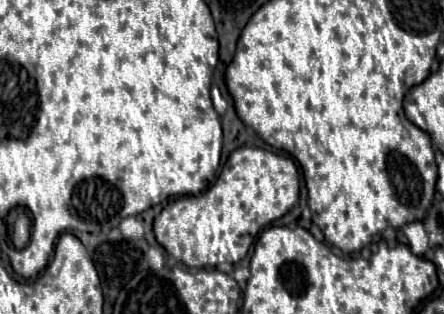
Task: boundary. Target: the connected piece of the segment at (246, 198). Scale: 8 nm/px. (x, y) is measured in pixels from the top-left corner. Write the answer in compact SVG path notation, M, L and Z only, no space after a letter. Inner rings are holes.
M238 148L230 154L228 162L224 164L218 180L210 190L206 190L200 196L178 198L160 212L160 216L154 220L154 234L158 244L162 244L170 256L174 256L178 262L184 262L190 268L214 268L222 262L236 264L248 254L250 246L254 244L262 228L266 228L268 224L292 210L292 206L298 200L298 194L300 178L292 158L268 152L264 148Z

